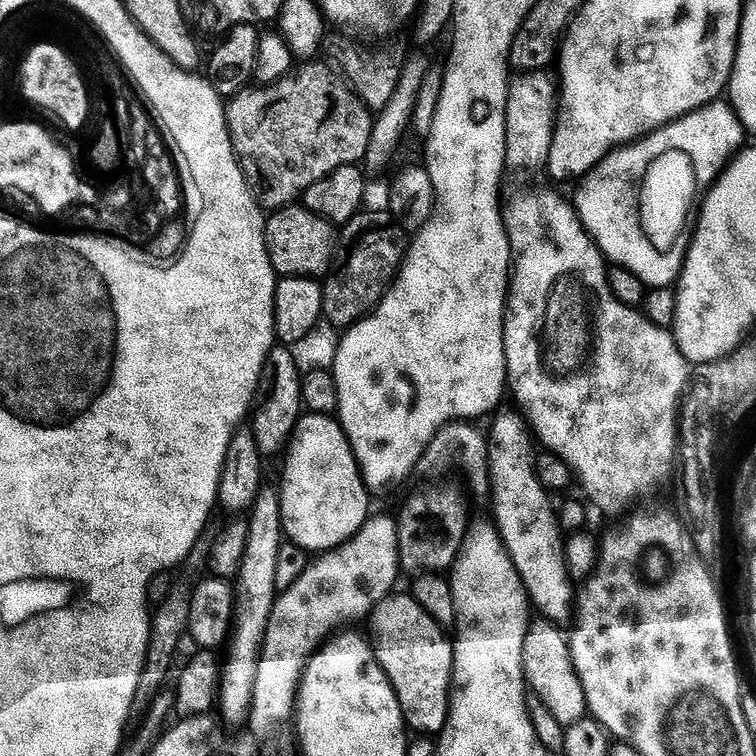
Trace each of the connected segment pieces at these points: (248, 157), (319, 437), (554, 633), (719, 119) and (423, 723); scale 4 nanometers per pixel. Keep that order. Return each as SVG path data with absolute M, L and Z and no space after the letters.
M304 62L295 70L288 72L287 75L281 77L280 80L273 81L272 84L263 86L245 87L243 90L231 97L226 104L226 115L228 117L228 133L232 139L232 149L236 152L236 158L240 162L240 169L244 171L244 180L248 184L248 188L252 191L252 196L256 203L265 210L275 210L277 208L287 208L295 205L297 201L303 197L304 192L314 186L314 182L318 182L322 178L326 178L334 170L338 170L342 166L350 166L351 164L359 165L363 161L366 152L366 146L370 140L372 133L373 113L369 111L367 105L359 99L351 87L337 73L331 72L324 64L312 64L316 62Z
M318 412L301 415L296 429L292 431L292 439L283 460L284 481L278 484L278 491L285 537L291 543L293 540L298 547L314 552L312 554L328 553L353 539L370 515L370 509L368 509L370 489L360 473L360 464L352 452L339 419L335 415L324 415Z
M536 618L528 625L526 642L522 642L522 666L524 681L527 682L531 695L541 700L542 704L554 714L554 719L566 729L574 722L585 719L589 715L586 702L586 690L578 678L578 670L574 666L572 645L565 629L553 624L551 620Z
M720 103L705 104L694 112L687 112L671 124L649 132L647 136L625 144L615 152L609 152L606 159L592 167L575 185L576 213L584 223L584 228L596 241L596 247L600 249L605 261L617 268L630 270L630 274L638 274L638 278L642 278L649 289L669 287L679 281L704 197L720 179L721 172L745 147L745 127L730 103Z
M410 594L385 597L373 609L371 622L376 660L388 676L390 686L394 686L405 725L413 733L435 737L443 732L448 721L448 711L452 708L453 641L444 640L445 629L430 614L426 614L426 610L422 610L422 606L418 606Z

